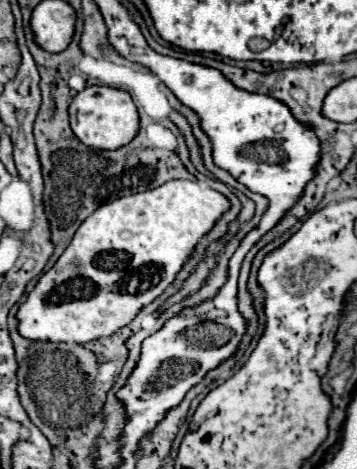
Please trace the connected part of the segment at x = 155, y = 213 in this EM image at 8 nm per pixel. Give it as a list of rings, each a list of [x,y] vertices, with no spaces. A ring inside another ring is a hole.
[[[166,181],[164,185],[114,199],[100,205],[74,233],[70,245],[60,255],[56,265],[46,271],[34,291],[30,291],[26,303],[20,305],[18,333],[32,341],[52,341],[52,343],[88,343],[98,337],[112,335],[120,327],[132,323],[136,313],[154,301],[168,285],[174,281],[176,271],[182,269],[184,261],[190,257],[194,245],[204,233],[208,233],[218,217],[230,207],[228,199],[196,181]]]

